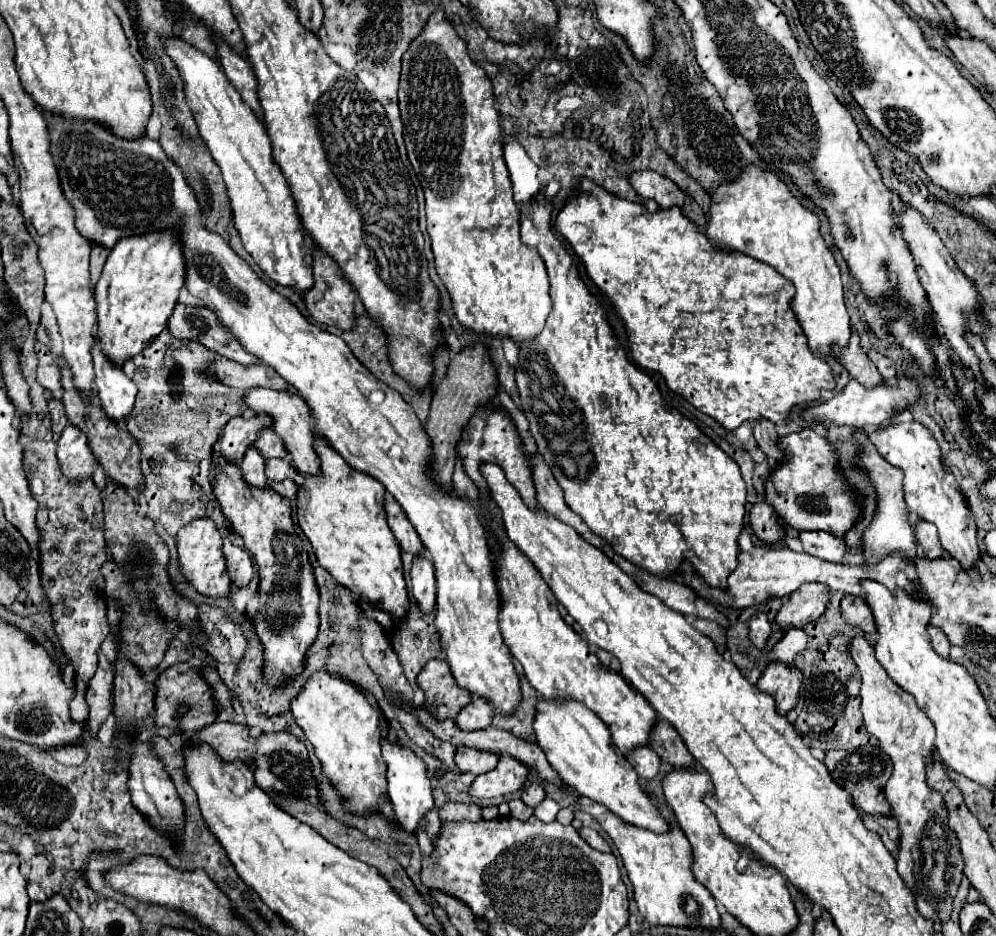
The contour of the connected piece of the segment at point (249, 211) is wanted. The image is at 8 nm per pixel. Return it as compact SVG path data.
M178 37L166 39L164 45L184 79L186 103L194 111L200 137L208 145L214 161L220 165L234 223L242 237L244 249L272 281L290 285L292 289L304 293L312 287L312 249L302 229L296 201L290 195L288 183L280 167L272 161L272 145L264 123L260 123L254 111L230 85L218 61L210 59Z

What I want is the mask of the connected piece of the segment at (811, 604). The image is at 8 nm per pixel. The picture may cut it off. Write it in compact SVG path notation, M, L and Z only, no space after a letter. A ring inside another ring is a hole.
M804 583L782 605L776 615L776 621L784 627L802 627L810 621L816 621L830 605L830 599L832 593L824 591L820 583Z

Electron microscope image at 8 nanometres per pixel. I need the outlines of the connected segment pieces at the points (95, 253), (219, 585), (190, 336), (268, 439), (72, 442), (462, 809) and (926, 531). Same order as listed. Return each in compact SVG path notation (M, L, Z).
M94 245L90 255L90 283L92 287L96 285L100 278L102 269L110 253L110 249L102 245Z
M196 519L188 523L176 535L178 547L178 571L184 575L188 585L206 597L220 599L230 595L230 577L226 573L226 559L222 553L222 535L210 519Z
M178 303L168 319L168 331L178 339L200 341L212 353L242 365L258 363L258 359L248 355L248 351L244 351L244 347L218 323L216 315L206 307L192 307L190 311L186 305Z
M260 431L260 439L256 439L254 447L260 447L264 457L286 457L282 441L272 431Z
M68 425L62 431L56 443L56 453L58 453L60 471L70 481L92 477L92 473L98 469L98 463L86 445L86 435L82 435L82 431L78 431L72 425Z
M446 803L440 809L442 821L480 821L482 809L478 805L466 805L466 803Z
M920 519L916 525L914 525L914 535L918 539L918 545L922 545L924 549L924 555L928 559L936 559L940 557L942 553L942 545L938 541L938 533L936 533L936 527L924 519Z

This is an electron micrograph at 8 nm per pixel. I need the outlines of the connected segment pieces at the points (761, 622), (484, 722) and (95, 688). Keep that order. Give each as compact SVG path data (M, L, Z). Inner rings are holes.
M764 613L752 615L752 619L750 619L750 641L762 651L762 649L766 649L770 635L772 635L772 627L770 627L768 617Z
M472 697L472 701L458 713L456 725L462 731L480 731L490 725L492 715L494 715L494 709L488 707L488 703L484 703L484 699Z
M100 653L100 661L98 661L98 669L92 677L92 683L88 685L86 691L86 703L90 707L90 715L88 715L88 731L92 737L96 737L98 727L108 719L108 715L112 713L112 685L114 681L114 669L112 663L104 657L104 653Z

